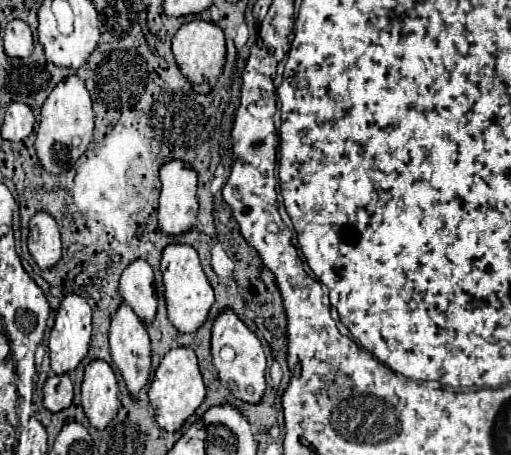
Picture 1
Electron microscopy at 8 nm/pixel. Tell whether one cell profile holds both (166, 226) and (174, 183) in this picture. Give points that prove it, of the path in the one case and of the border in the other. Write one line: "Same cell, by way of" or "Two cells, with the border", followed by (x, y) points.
Same cell, by way of (169, 205)

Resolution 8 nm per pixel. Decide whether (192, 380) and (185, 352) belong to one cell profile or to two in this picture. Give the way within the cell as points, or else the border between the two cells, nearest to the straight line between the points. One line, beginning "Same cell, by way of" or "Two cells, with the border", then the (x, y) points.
Same cell, by way of (186, 367)

